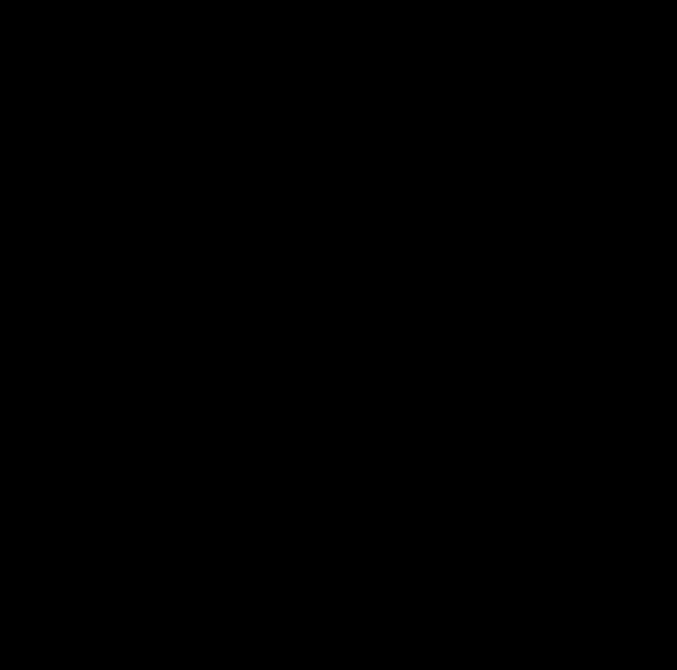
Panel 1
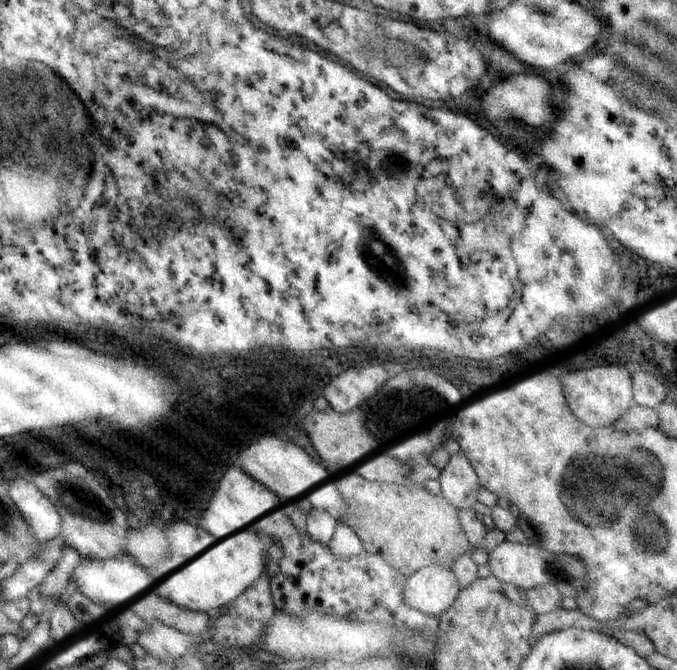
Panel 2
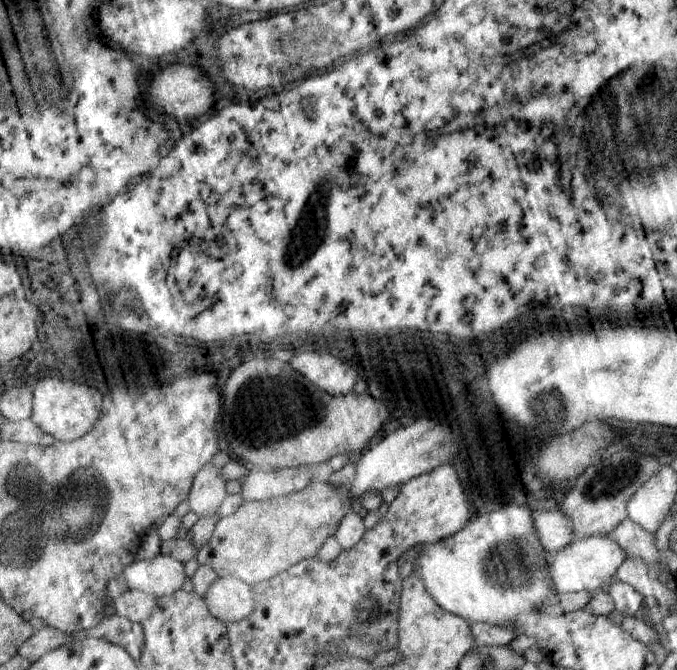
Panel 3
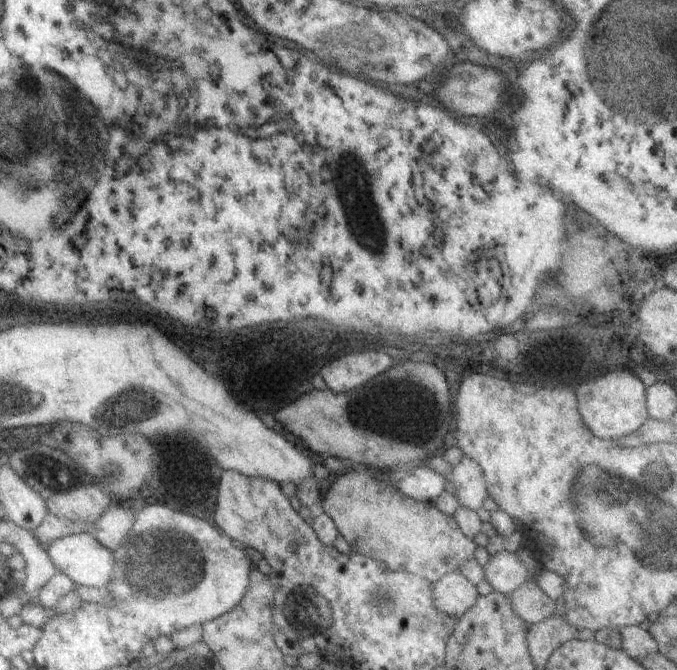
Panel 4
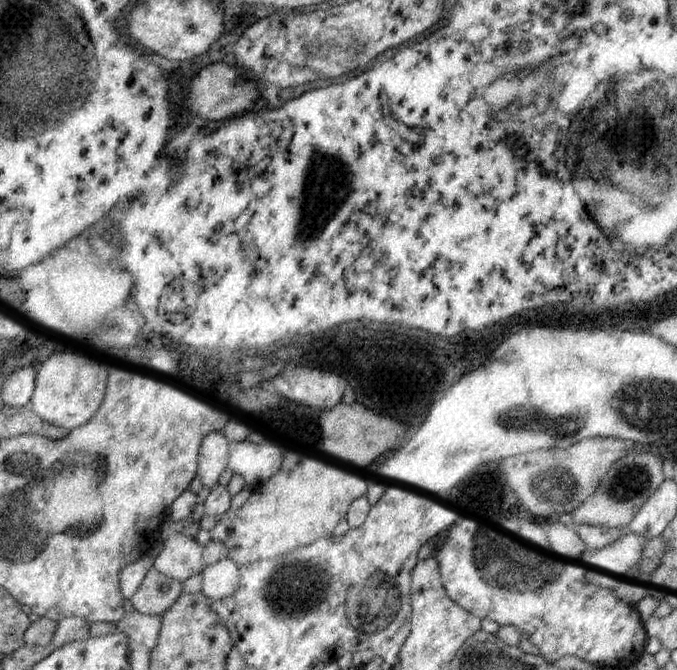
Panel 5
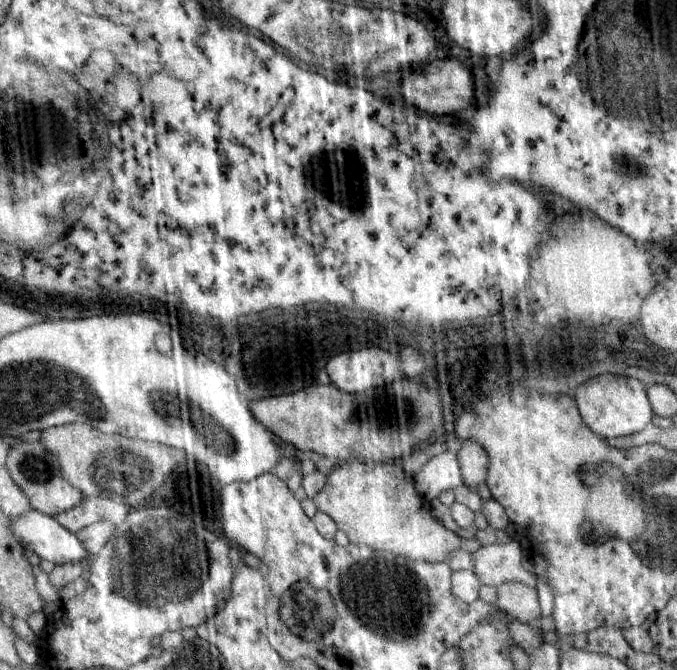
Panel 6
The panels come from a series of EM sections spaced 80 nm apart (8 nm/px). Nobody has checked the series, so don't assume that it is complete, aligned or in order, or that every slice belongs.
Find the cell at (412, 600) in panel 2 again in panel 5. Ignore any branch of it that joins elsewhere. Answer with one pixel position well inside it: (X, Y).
(219, 580)

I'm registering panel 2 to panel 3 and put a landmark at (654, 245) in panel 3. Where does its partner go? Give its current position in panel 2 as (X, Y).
(27, 254)

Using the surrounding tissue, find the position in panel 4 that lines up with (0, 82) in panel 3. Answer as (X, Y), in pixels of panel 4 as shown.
(676, 82)

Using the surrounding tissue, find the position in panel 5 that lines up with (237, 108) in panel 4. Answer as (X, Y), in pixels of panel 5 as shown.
(436, 115)

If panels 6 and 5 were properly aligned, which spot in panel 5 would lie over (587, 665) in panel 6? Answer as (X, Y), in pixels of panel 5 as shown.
(92, 658)

